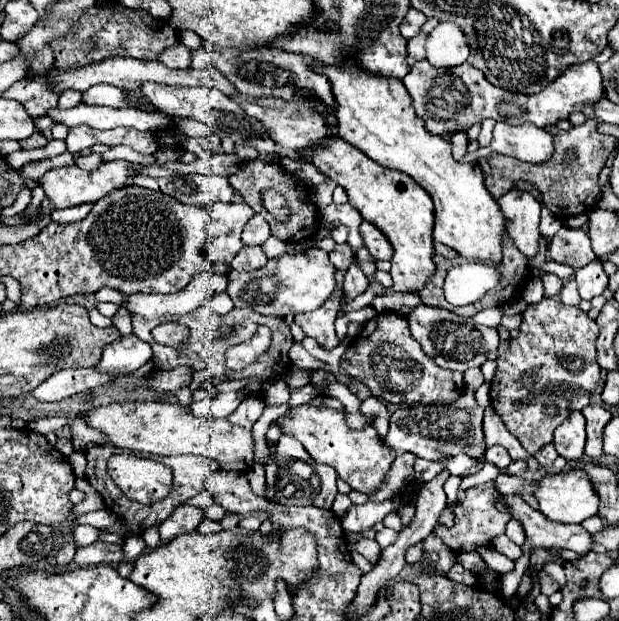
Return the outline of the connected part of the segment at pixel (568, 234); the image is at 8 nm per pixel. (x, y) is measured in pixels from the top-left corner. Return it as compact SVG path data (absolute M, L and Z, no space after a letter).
M562 227L550 241L548 255L552 261L568 263L574 269L584 267L586 263L594 261L596 255L590 247L588 233L582 229L566 229Z

